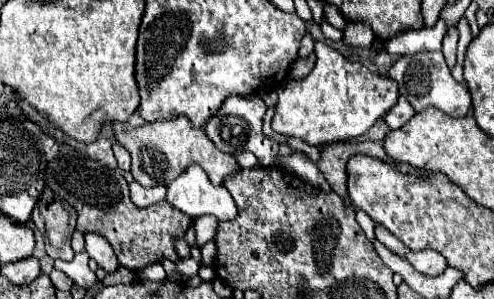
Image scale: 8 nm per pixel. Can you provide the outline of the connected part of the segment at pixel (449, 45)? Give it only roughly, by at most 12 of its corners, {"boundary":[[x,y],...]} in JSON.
{"boundary":[[448,27],[442,53],[448,67],[456,65],[458,29]]}

